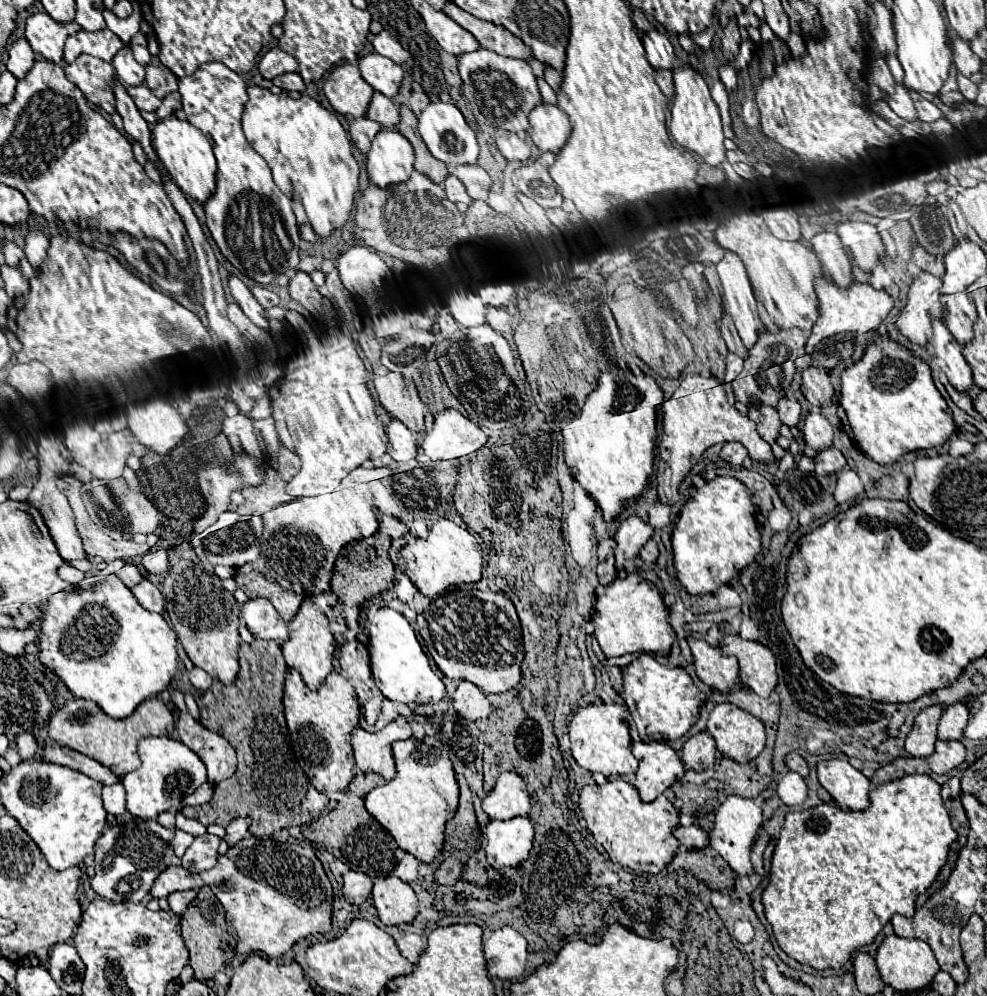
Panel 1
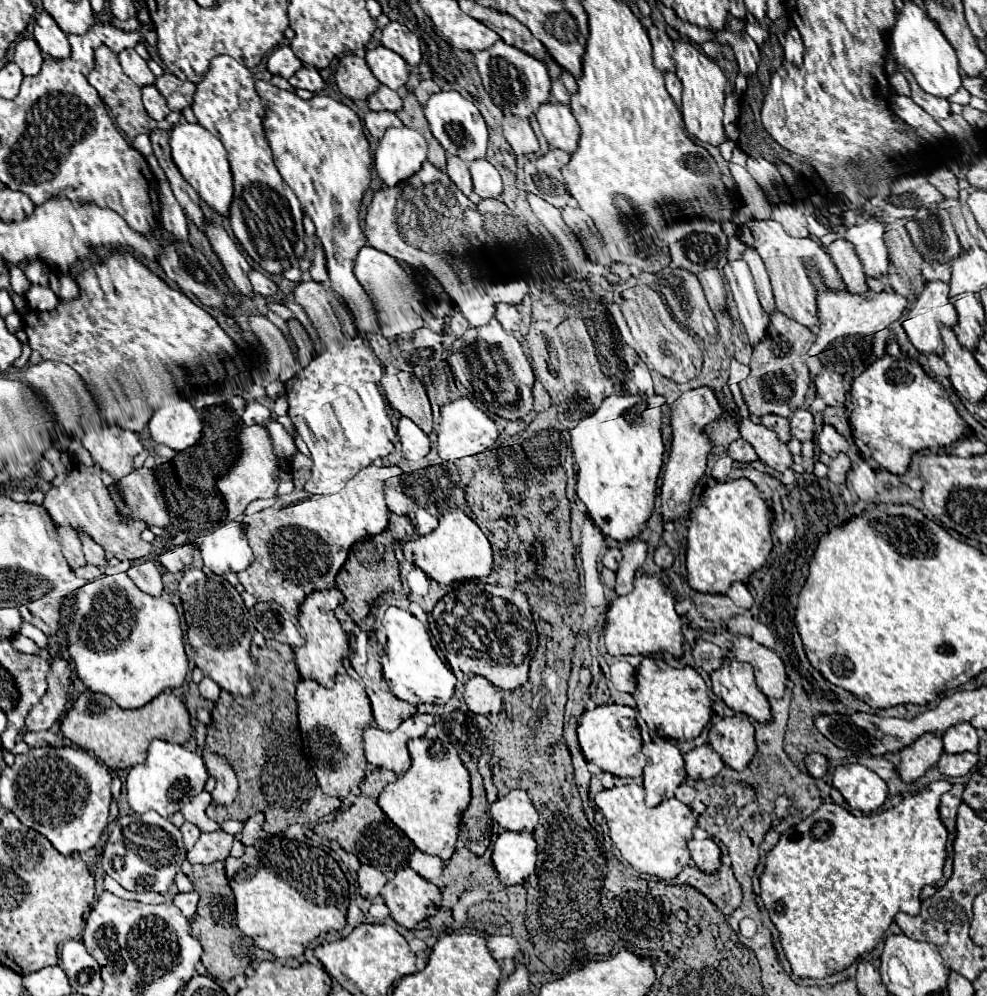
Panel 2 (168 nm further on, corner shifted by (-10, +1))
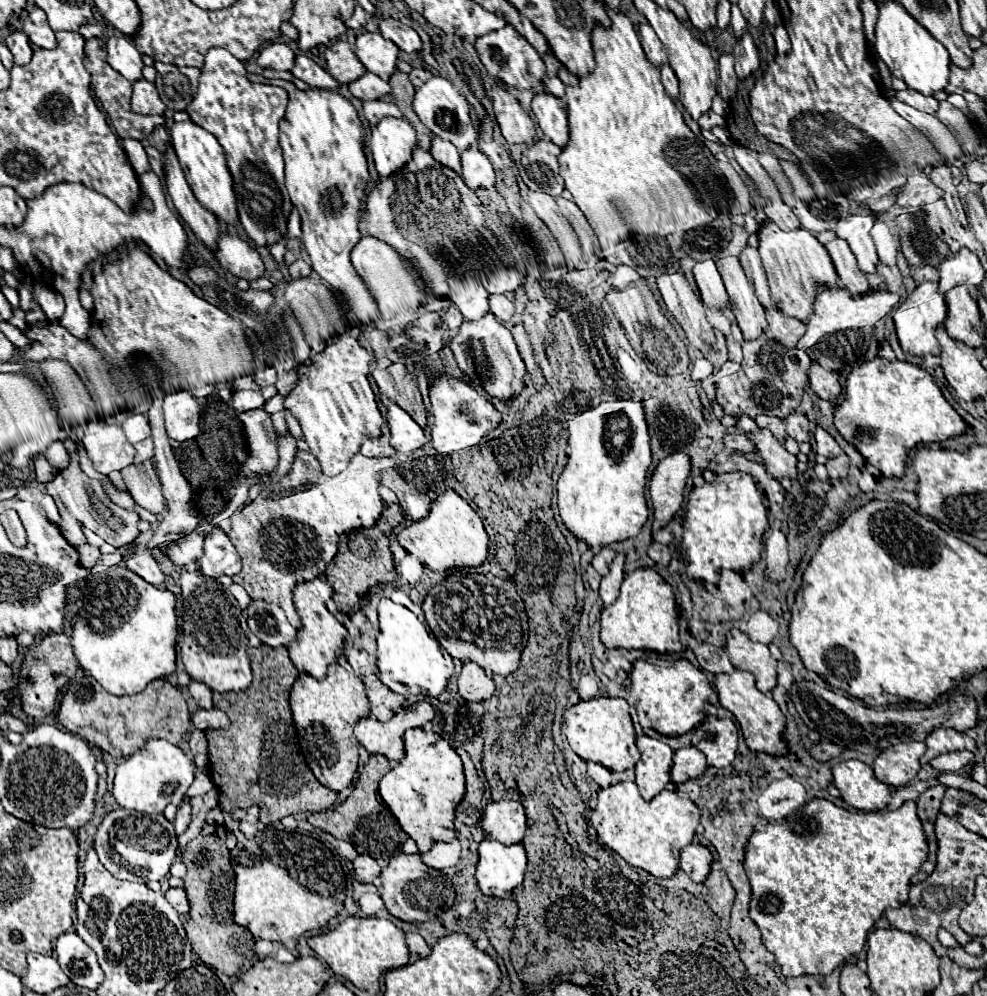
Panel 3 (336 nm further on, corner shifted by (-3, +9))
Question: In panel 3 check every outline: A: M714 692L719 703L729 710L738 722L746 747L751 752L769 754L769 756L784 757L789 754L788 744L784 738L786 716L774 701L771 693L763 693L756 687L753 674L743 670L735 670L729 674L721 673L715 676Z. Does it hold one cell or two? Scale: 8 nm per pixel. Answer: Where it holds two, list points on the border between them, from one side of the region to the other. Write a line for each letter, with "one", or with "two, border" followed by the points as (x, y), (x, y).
A: one

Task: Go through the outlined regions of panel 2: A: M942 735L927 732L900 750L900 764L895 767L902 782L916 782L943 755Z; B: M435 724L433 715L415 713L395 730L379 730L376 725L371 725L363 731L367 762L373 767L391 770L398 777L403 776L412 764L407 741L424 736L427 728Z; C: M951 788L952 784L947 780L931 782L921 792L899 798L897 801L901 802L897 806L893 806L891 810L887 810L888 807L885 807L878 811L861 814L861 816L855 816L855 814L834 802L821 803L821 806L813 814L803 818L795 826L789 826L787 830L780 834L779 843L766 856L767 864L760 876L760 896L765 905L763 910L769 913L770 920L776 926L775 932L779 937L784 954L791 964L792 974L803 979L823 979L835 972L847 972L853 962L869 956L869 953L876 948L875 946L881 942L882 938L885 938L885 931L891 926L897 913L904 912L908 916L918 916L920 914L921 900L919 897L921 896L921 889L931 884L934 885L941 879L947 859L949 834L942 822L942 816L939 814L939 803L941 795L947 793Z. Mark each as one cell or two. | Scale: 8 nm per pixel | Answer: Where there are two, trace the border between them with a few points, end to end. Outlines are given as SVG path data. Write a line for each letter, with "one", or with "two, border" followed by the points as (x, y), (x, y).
A: one
B: one
C: one

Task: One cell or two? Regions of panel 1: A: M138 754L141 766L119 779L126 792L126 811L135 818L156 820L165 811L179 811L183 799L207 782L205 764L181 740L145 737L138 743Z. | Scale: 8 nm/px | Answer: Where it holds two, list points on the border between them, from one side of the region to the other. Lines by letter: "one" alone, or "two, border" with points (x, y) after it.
A: one

